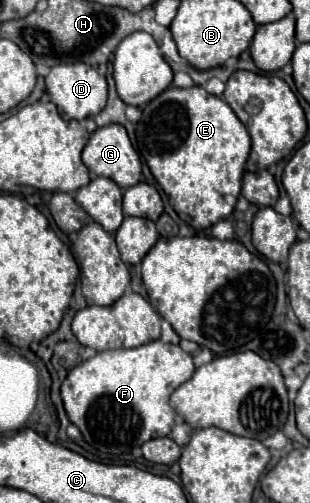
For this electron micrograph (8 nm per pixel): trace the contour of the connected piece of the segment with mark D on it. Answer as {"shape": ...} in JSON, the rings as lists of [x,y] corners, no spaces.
{"shape":[[[75,62],[75,64],[57,64],[51,68],[49,76],[45,78],[47,92],[51,96],[51,102],[57,104],[59,112],[67,114],[73,120],[85,120],[89,116],[97,116],[107,102],[107,80],[97,72],[97,68]]]}

